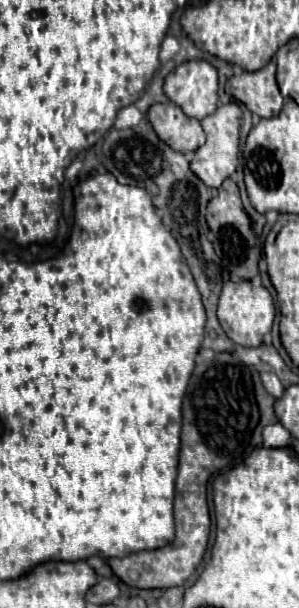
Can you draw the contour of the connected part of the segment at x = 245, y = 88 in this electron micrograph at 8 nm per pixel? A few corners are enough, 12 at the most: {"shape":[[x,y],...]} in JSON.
{"shape":[[276,62],[242,72],[226,92],[260,118],[278,116]]}

